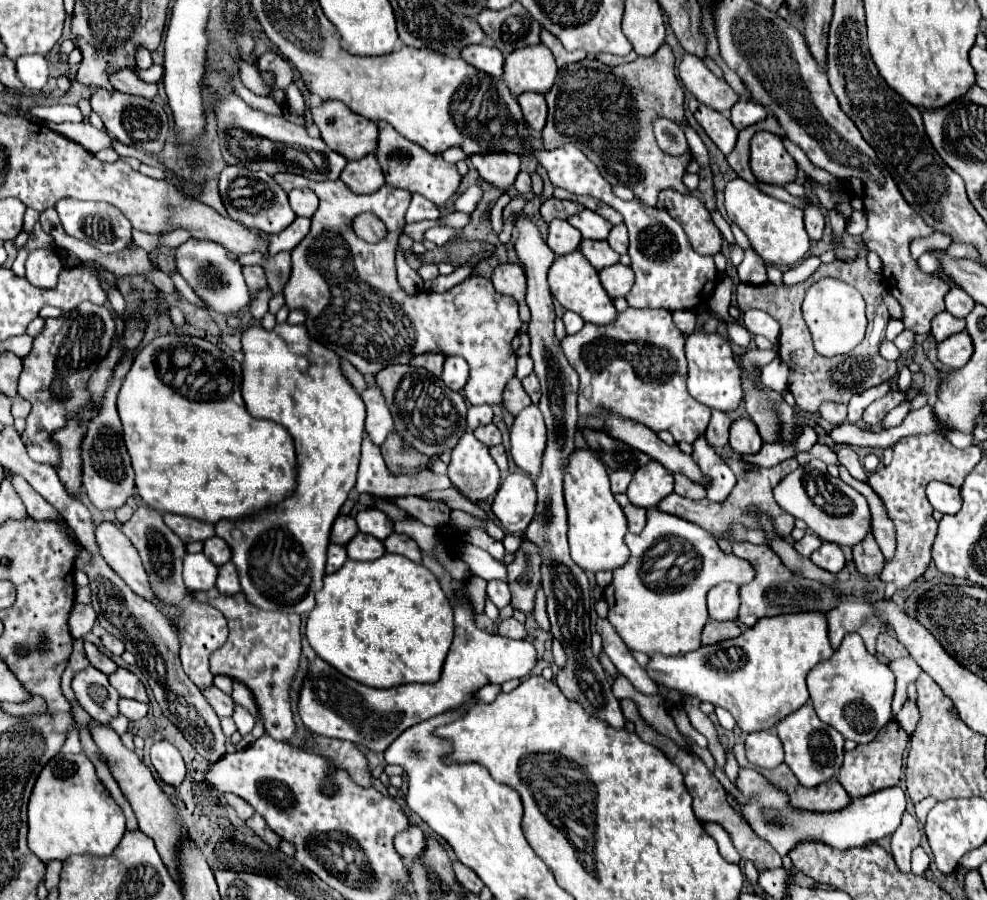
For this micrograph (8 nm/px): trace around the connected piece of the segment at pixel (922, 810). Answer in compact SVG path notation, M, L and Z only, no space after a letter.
M931 797L923 799L921 803L915 803L915 815L917 815L917 819L919 819L922 829L925 825L925 819L927 819L927 813L929 813L929 809L931 809L935 803L937 803L937 801L935 801L935 799L931 799Z

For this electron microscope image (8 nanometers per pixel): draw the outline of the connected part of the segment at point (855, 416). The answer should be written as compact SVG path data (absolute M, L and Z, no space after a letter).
M883 381L881 385L877 385L877 387L873 387L873 389L867 389L867 391L857 393L857 395L853 395L853 397L851 397L851 403L848 404L847 408L847 419L849 419L849 423L859 421L861 419L861 415L863 415L863 411L865 411L865 407L867 407L869 403L873 403L875 399L879 399L879 397L883 397L883 395L887 395L887 393L889 393L889 391L885 389L885 383L887 383L887 387L889 387L889 391L891 391L891 389L893 389L891 381Z

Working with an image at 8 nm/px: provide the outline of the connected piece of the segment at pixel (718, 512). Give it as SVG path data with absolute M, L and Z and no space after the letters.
M731 457L731 459L725 459L725 461L727 461L727 465L733 469L733 473L735 473L735 477L737 477L737 485L733 487L733 491L729 493L729 497L727 497L727 501L725 501L723 505L711 503L709 499L693 501L693 499L681 497L681 495L677 495L677 493L671 493L671 495L667 495L667 497L657 505L659 511L663 511L663 513L671 513L671 515L677 515L677 517L687 519L687 521L691 521L691 523L697 523L699 527L703 527L705 531L709 531L709 533L713 535L717 541L719 549L726 554L731 554L731 547L728 542L720 538L720 535L723 535L723 533L727 531L729 523L737 521L737 523L743 523L743 525L747 525L747 527L751 527L751 529L757 527L755 517L747 513L747 509L749 509L751 505L755 505L759 511L771 515L773 521L775 521L775 529L777 529L777 533L783 535L783 537L787 537L787 535L793 531L793 523L795 523L795 519L793 519L789 513L785 513L781 507L775 505L775 499L773 499L773 487L775 487L775 483L779 483L779 479L783 479L787 473L791 473L791 471L797 469L797 461L795 461L795 459L787 459L787 461L783 461L783 463L779 463L779 465L775 465L775 467L769 467L769 469L755 467L753 463L747 463L747 461L737 459L737 457Z

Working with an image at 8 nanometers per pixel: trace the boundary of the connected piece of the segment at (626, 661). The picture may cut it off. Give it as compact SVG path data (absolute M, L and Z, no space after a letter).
M607 619L597 621L597 633L603 637L603 651L615 663L619 673L625 675L631 681L631 685L635 685L635 689L643 695L659 695L659 687L653 685L651 679L647 679L647 673L633 659L627 645L619 639L615 629L611 629L611 623Z

